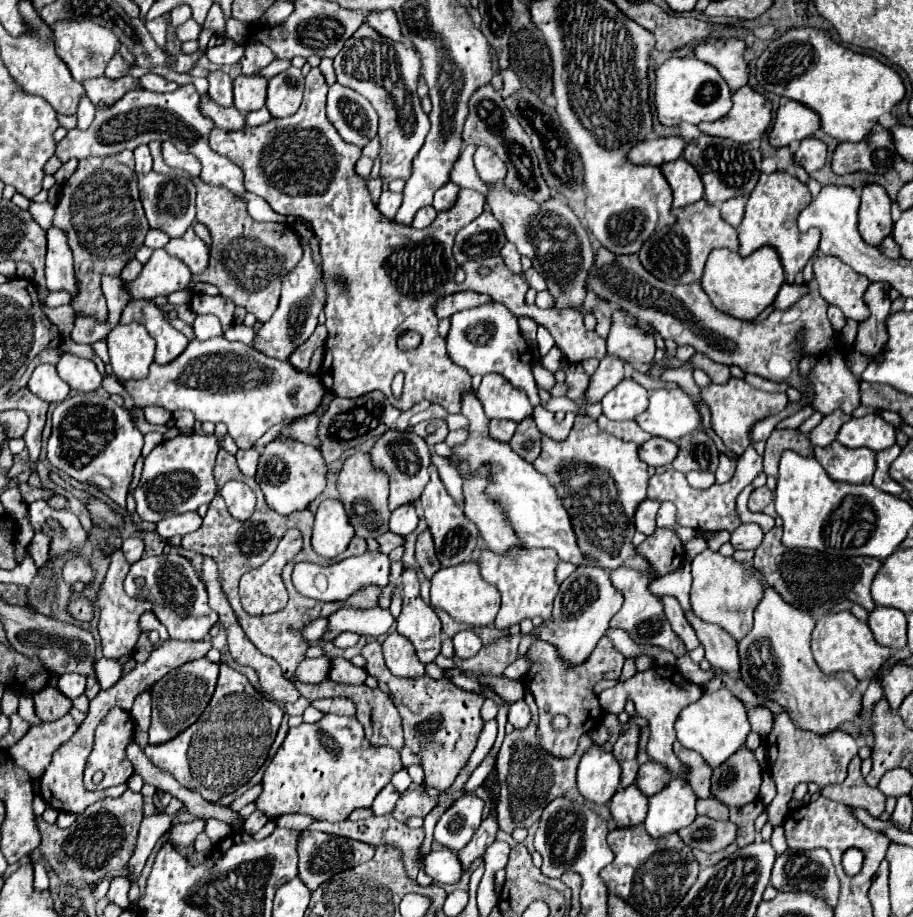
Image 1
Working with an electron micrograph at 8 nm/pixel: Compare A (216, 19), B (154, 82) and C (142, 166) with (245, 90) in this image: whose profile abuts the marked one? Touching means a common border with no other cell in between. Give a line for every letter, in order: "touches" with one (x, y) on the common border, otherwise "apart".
A: apart
B: apart
C: apart

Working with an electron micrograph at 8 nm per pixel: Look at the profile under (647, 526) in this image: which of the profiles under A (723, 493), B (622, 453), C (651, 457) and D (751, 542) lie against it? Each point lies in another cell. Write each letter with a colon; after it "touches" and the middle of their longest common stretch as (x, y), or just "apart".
A: touches (654, 499)
B: touches (635, 512)
C: apart
D: apart

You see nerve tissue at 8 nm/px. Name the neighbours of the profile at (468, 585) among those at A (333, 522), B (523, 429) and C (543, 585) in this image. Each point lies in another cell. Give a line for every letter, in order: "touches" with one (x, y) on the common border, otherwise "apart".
A: apart
B: apart
C: touches (493, 585)

